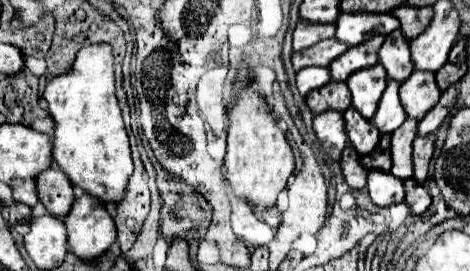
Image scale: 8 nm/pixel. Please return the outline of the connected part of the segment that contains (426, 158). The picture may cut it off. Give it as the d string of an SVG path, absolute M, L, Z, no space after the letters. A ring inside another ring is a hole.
M427 134L427 138L415 138L413 142L413 164L415 164L415 174L413 178L423 184L427 178L429 162L435 152L435 134Z

